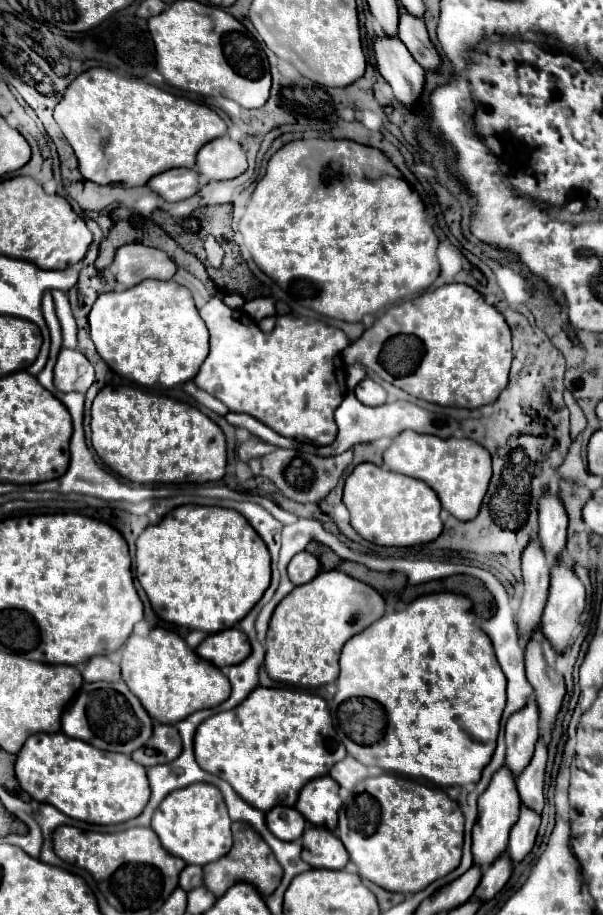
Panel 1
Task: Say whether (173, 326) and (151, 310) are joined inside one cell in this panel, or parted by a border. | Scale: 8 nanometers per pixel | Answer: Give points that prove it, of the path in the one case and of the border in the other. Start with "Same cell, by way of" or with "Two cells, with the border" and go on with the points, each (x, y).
Same cell, by way of (174, 325), (163, 313)

